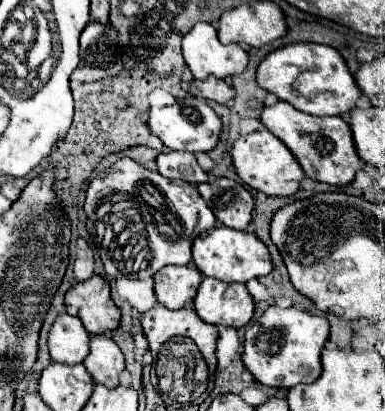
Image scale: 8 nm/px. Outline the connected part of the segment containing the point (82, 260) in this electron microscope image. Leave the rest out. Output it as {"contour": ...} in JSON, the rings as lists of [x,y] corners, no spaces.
{"contour":[[[80,238],[78,240],[78,250],[76,250],[76,260],[74,260],[74,276],[76,280],[88,280],[94,274],[94,254],[86,246],[86,242]]]}

